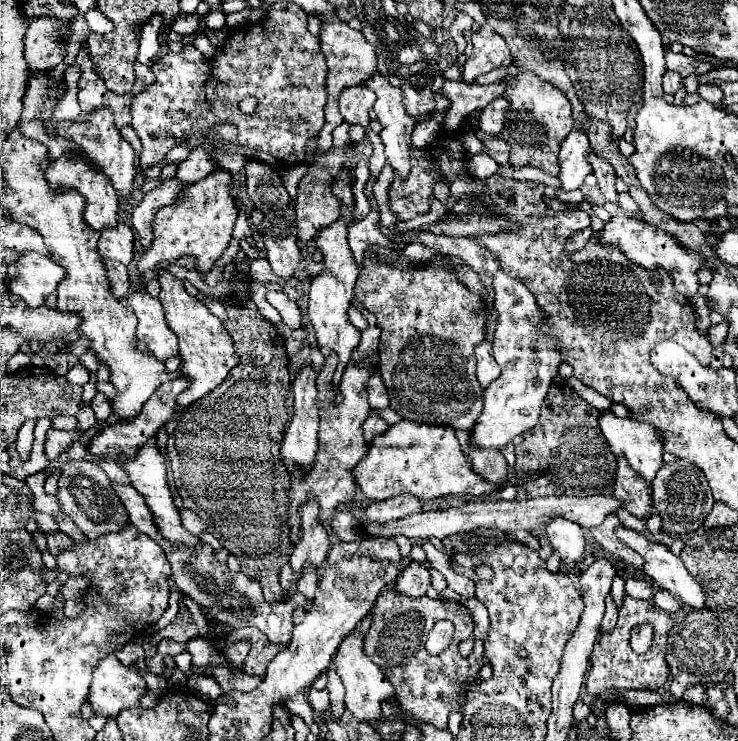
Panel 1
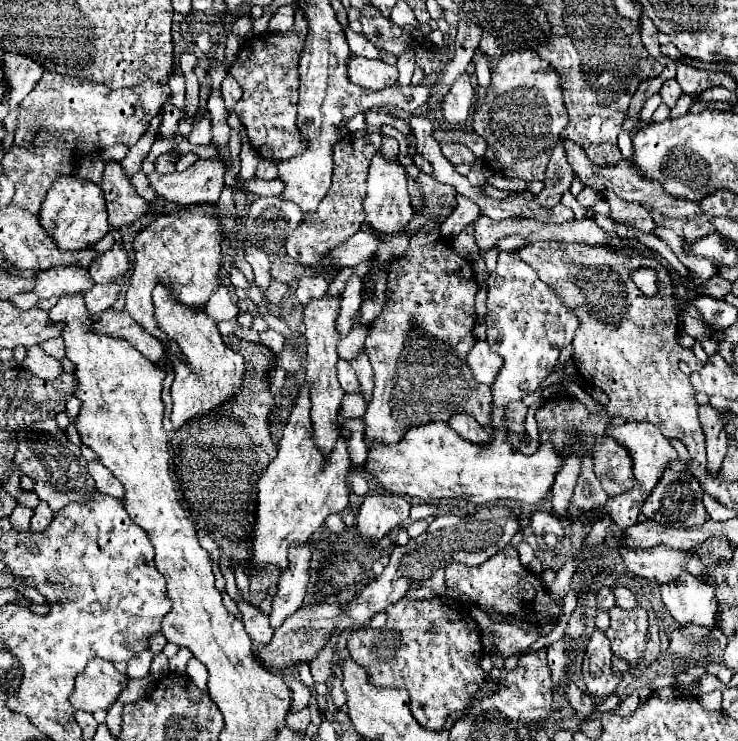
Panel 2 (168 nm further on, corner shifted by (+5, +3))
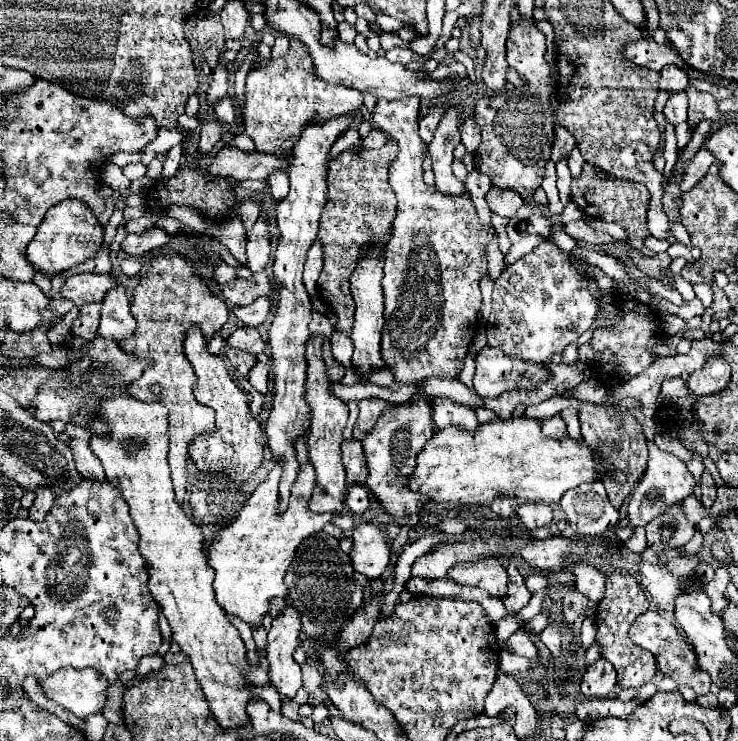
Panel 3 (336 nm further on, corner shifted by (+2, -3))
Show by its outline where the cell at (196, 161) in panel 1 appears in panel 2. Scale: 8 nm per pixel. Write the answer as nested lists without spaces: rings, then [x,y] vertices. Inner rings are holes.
[[[204,109],[204,115],[194,121],[194,127],[188,135],[188,141],[192,145],[208,145],[212,141],[212,131],[210,131],[210,113]]]

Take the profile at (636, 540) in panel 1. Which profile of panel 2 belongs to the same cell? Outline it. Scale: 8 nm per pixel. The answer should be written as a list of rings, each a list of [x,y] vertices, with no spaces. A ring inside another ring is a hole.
[[[682,573],[680,579],[672,583],[662,583],[662,601],[670,615],[680,625],[700,625],[714,629],[716,627],[716,611],[718,601],[714,589],[690,573]]]

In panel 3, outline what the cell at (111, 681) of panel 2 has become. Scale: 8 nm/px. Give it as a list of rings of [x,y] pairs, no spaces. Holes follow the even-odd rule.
[[[59,669],[41,681],[45,695],[79,719],[101,713],[107,703],[109,679],[97,669]]]

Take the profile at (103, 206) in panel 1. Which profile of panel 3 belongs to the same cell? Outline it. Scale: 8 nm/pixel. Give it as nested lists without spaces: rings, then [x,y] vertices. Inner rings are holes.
[[[69,199],[57,203],[47,211],[45,219],[37,227],[37,235],[27,247],[27,259],[37,271],[51,277],[95,257],[97,251],[101,249],[101,243],[103,243],[103,227],[89,209],[89,205],[77,199]]]

